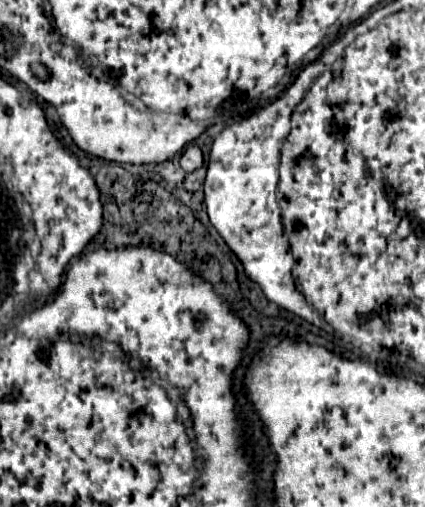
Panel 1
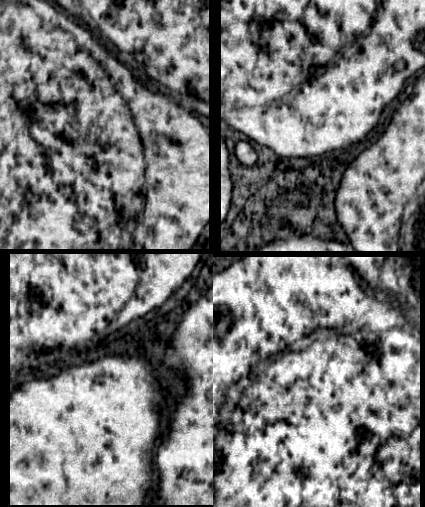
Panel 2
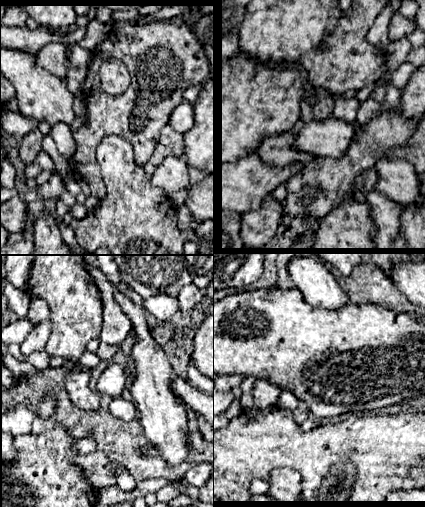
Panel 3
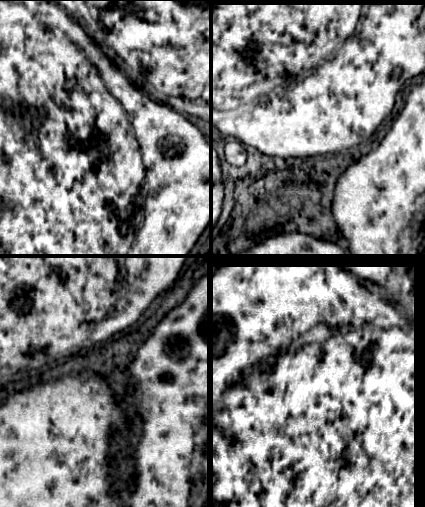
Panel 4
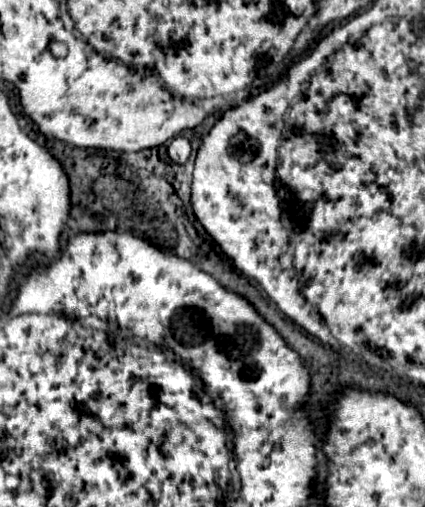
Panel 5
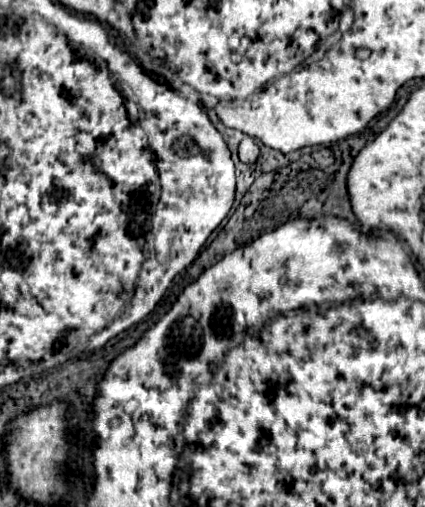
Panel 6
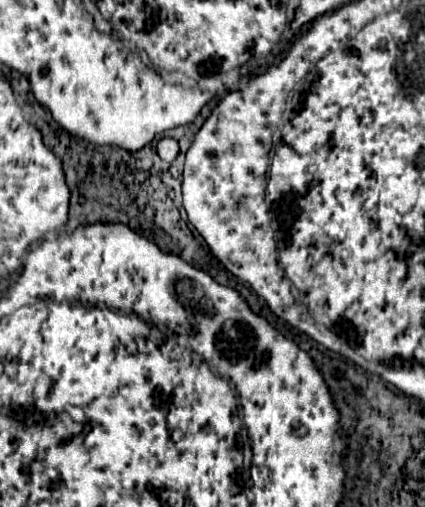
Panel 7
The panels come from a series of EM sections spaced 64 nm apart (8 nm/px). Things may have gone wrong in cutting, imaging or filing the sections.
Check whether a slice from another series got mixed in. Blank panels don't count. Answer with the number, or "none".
3

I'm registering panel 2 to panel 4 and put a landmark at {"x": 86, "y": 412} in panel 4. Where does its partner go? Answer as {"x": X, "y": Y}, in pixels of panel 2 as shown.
{"x": 101, "y": 409}

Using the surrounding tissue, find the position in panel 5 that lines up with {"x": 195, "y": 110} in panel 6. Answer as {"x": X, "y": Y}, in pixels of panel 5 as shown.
{"x": 229, "y": 109}

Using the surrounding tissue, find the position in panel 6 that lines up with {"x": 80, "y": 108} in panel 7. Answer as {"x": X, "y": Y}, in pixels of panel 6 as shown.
{"x": 341, "y": 113}

